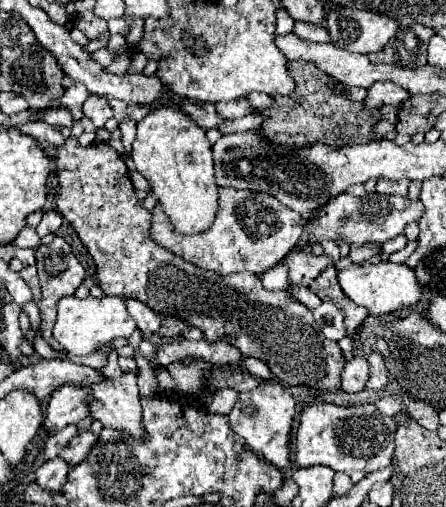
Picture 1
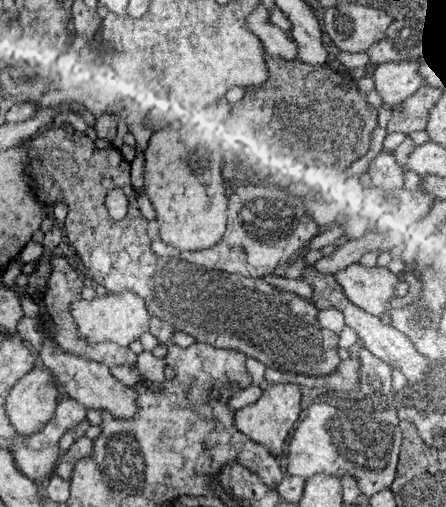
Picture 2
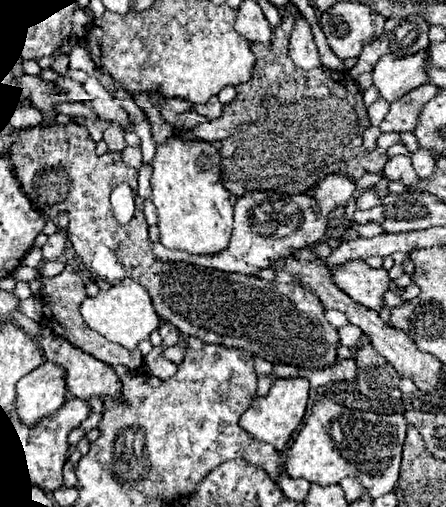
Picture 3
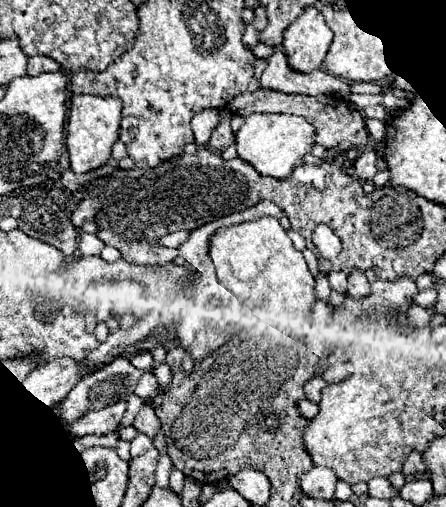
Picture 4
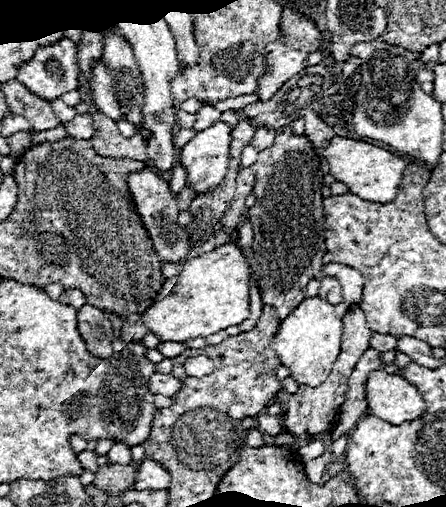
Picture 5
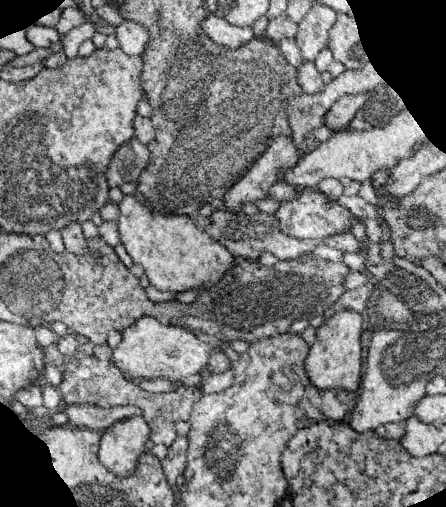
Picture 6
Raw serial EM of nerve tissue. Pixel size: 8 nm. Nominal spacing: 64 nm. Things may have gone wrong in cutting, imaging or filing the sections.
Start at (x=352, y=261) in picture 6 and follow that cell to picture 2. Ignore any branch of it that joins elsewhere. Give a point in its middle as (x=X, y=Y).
(x=348, y=338)

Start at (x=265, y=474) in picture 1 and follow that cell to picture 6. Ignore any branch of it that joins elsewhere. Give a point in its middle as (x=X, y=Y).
(x=234, y=476)

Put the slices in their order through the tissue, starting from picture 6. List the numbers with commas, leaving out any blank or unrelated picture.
6, 5, 4, 3, 2, 1

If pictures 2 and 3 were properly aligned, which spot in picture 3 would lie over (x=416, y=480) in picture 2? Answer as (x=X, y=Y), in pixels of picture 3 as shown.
(x=421, y=480)

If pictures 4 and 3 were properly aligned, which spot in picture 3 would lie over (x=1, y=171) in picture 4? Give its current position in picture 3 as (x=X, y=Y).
(x=392, y=440)

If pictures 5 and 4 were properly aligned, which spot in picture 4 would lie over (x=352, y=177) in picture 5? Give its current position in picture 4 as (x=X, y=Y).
(x=104, y=146)

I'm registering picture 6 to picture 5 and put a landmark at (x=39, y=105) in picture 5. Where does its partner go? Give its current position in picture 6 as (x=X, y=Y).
(x=321, y=39)

